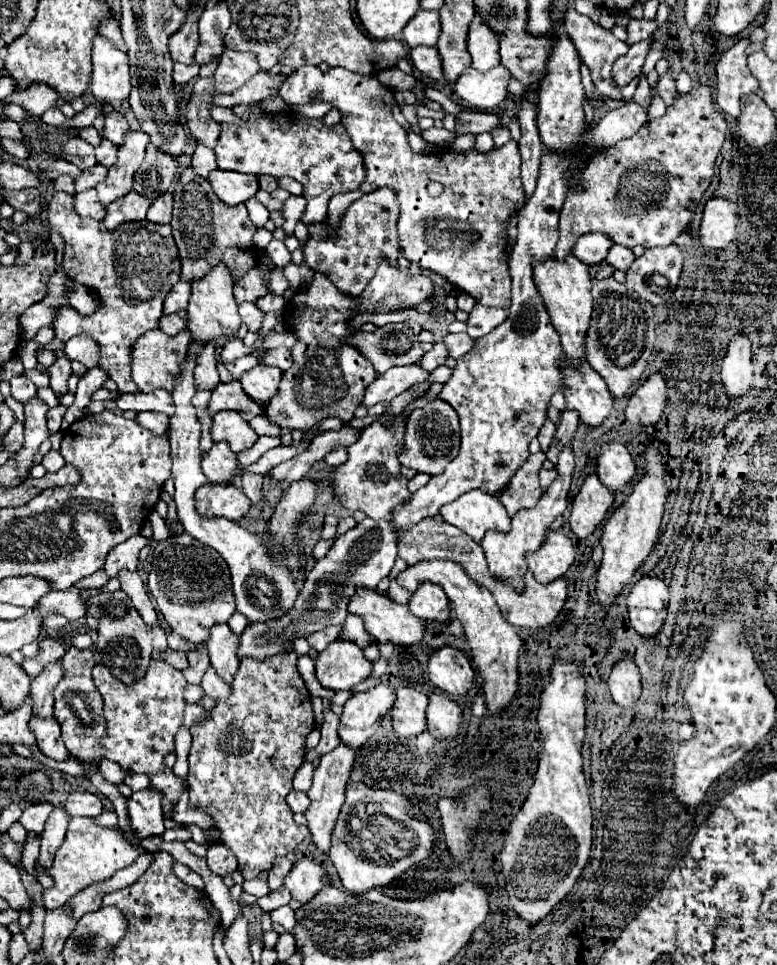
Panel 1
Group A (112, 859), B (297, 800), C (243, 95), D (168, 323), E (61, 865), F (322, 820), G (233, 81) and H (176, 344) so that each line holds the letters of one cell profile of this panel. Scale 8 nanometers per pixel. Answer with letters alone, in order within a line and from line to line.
A E
B
C
D
F
G
H

